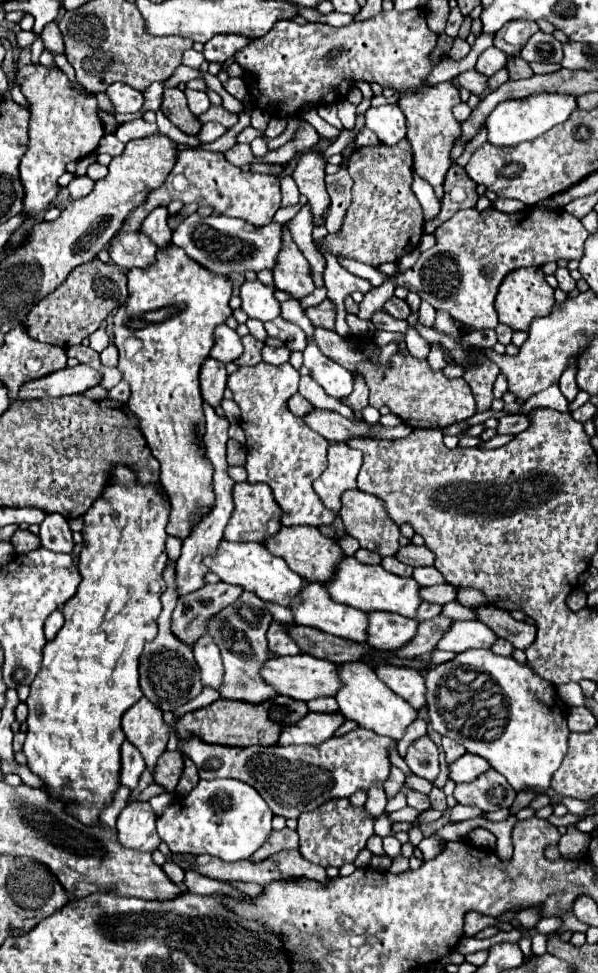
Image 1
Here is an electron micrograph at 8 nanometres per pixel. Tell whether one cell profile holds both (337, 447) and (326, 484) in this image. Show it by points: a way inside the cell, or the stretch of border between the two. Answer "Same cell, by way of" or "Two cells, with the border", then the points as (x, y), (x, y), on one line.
Same cell, by way of (344, 468)

